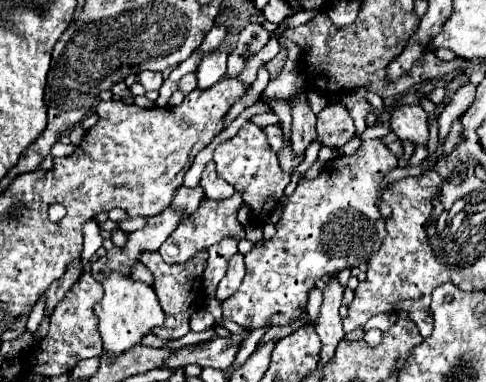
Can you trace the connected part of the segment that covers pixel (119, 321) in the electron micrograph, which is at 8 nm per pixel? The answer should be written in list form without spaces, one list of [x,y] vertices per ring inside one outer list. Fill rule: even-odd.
[[[112,272],[102,282],[104,296],[94,304],[94,312],[100,318],[100,334],[104,340],[104,350],[110,354],[122,354],[124,350],[140,344],[140,338],[146,336],[152,328],[164,324],[164,312],[158,304],[156,292],[138,280],[132,280],[130,276],[124,276],[120,272]]]

